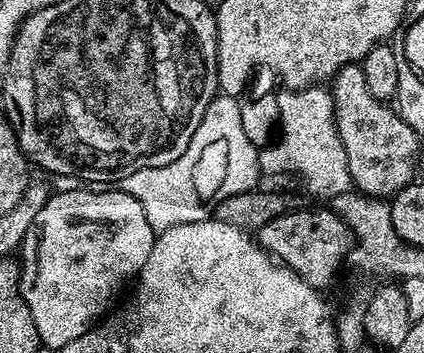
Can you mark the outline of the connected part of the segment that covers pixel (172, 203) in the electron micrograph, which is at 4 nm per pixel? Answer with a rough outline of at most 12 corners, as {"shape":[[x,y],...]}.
{"shape":[[217,94],[188,149],[120,189],[157,233],[260,183],[241,102]]}

